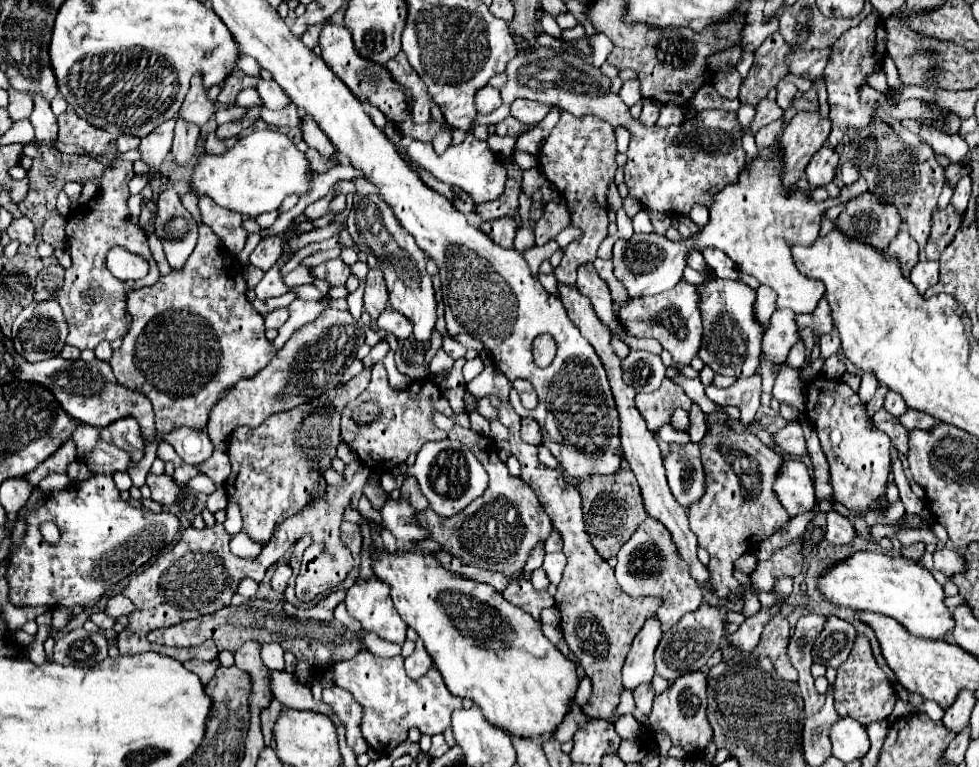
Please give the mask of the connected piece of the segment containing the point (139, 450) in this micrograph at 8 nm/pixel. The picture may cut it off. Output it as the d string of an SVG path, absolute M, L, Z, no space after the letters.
M122 417L108 427L100 429L100 437L120 449L124 449L132 461L140 461L144 455L144 441L140 437L140 425L134 417Z

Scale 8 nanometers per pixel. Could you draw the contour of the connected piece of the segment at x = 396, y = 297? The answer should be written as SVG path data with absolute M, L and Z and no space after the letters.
M378 195L360 197L360 201L352 205L346 223L348 223L348 231L354 243L360 247L360 251L368 255L368 265L382 269L386 277L392 309L408 317L408 321L414 325L416 339L430 341L438 313L436 313L432 277L426 273L426 255L422 253L422 249L418 249L410 233L402 229L392 209Z

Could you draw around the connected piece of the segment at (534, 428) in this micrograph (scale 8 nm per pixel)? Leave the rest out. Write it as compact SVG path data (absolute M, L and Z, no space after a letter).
M522 419L520 437L522 437L524 443L540 445L540 427L538 427L538 423L534 419Z

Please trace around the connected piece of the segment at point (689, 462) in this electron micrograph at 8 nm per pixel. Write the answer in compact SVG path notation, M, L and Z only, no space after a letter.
M690 441L688 445L672 449L670 455L664 457L664 467L670 491L678 503L688 507L702 495L702 463L696 443Z

